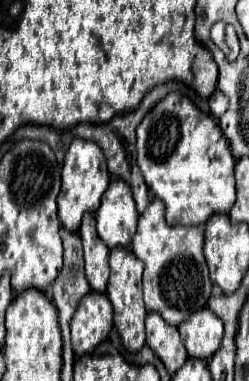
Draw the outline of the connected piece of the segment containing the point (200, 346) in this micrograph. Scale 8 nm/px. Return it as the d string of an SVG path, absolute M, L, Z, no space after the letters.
M210 308L196 310L182 326L178 326L180 338L188 350L188 356L208 360L220 348L224 328L222 320L210 312Z

